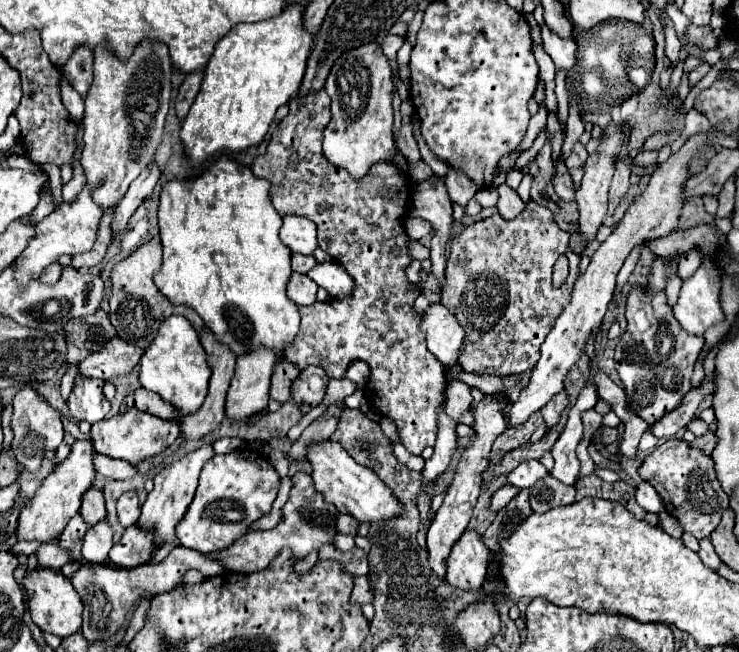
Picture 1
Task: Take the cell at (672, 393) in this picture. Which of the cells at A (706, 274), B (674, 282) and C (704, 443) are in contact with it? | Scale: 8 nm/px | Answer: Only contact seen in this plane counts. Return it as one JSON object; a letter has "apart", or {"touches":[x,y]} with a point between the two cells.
{"A":{"touches":[681,324]},"B":{"touches":[667,298]},"C":"apart"}

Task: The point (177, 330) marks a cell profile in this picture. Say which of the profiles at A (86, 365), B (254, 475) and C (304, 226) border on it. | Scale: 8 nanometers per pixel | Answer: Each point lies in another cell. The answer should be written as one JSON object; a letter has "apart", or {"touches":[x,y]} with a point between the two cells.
{"A":{"touches":[140,359]},"B":"apart","C":"apart"}

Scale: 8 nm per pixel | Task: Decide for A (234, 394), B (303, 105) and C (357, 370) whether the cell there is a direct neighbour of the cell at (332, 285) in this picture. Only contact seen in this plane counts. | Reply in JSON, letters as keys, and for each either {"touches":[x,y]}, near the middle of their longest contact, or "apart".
{"A":"apart","B":{"touches":[351,279]},"C":"apart"}

